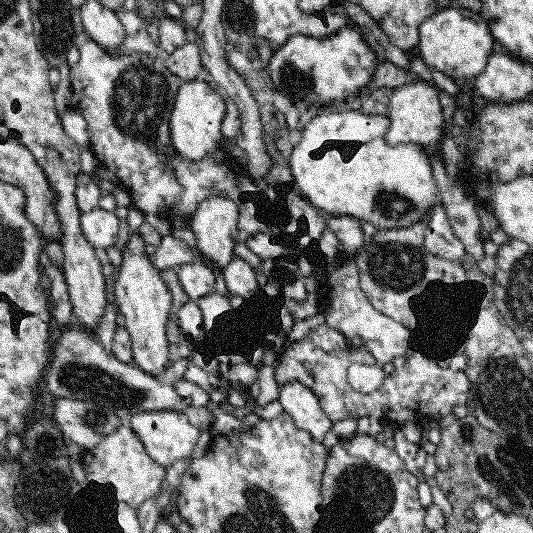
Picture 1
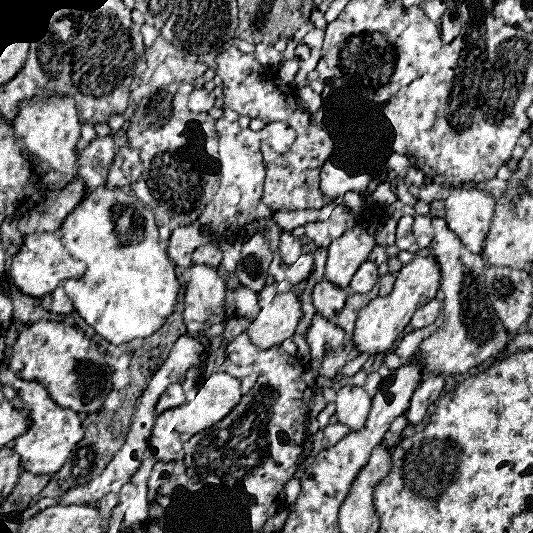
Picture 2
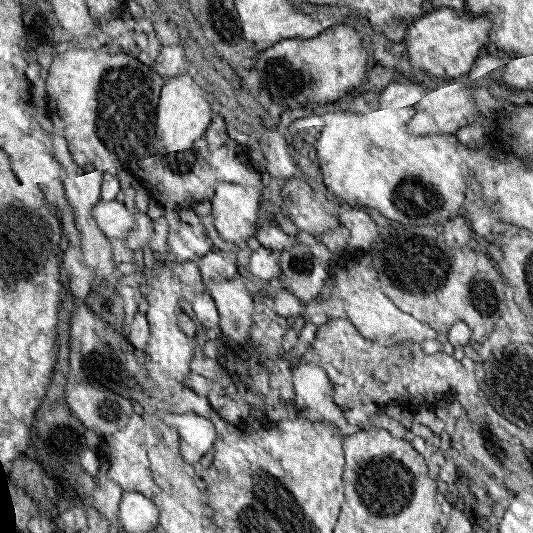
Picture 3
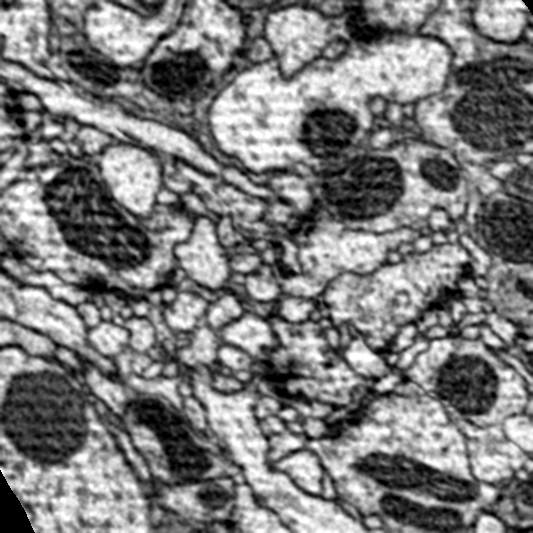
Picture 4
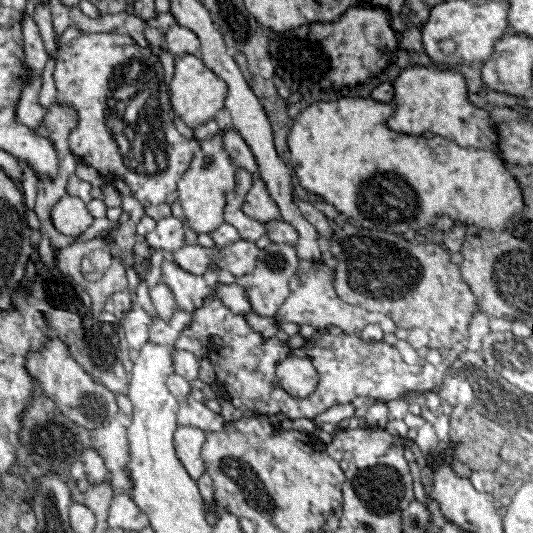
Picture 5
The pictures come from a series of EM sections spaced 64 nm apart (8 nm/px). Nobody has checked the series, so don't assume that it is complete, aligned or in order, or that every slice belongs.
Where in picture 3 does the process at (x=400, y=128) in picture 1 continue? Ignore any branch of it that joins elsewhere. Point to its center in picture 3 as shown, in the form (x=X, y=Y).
(x=444, y=104)

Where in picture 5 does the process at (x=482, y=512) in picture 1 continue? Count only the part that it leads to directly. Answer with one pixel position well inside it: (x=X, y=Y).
(x=484, y=482)

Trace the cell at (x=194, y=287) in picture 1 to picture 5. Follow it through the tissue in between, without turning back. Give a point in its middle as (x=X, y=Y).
(x=195, y=259)

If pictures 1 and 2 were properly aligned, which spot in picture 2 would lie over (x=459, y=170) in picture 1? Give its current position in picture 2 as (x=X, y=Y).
(x=60, y=197)

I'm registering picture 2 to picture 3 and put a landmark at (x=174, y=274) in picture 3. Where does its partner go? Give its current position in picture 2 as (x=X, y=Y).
(x=356, y=328)

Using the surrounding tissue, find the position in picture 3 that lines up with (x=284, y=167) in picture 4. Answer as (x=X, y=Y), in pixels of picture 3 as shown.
(x=361, y=202)

